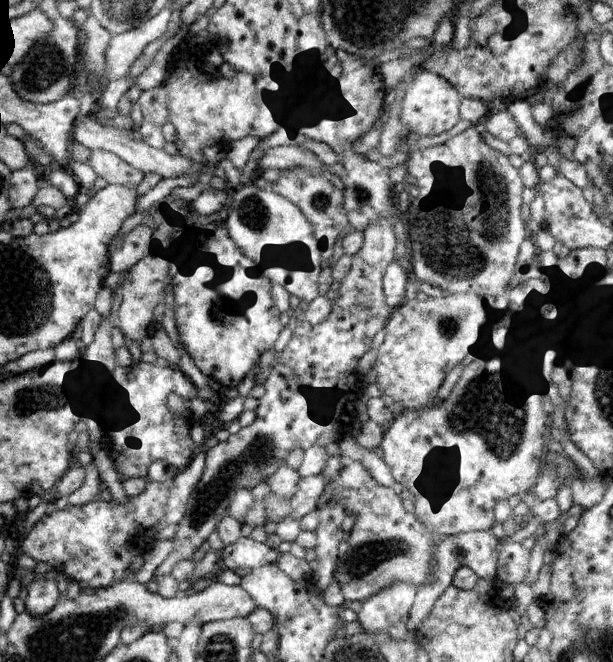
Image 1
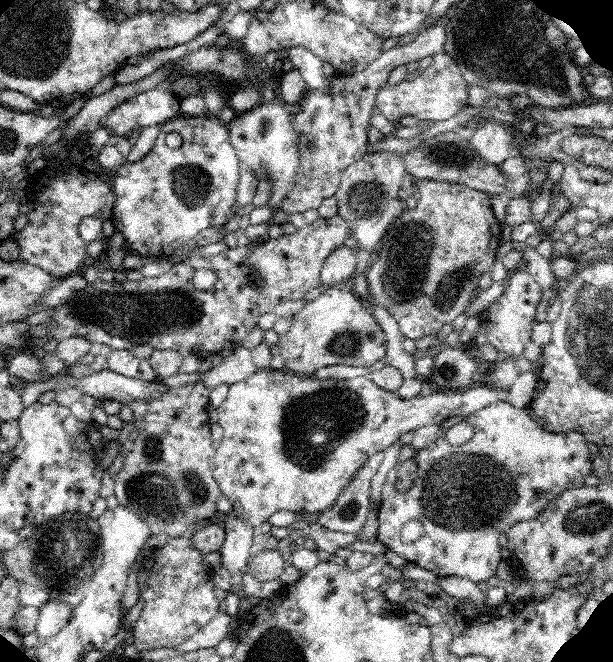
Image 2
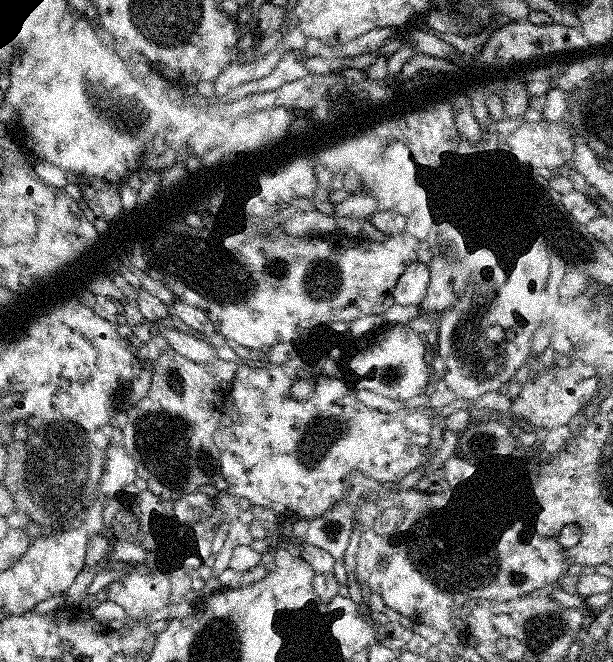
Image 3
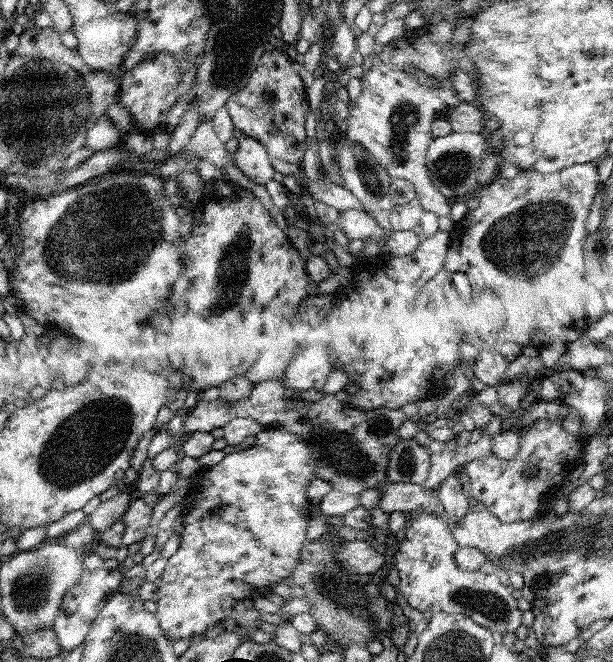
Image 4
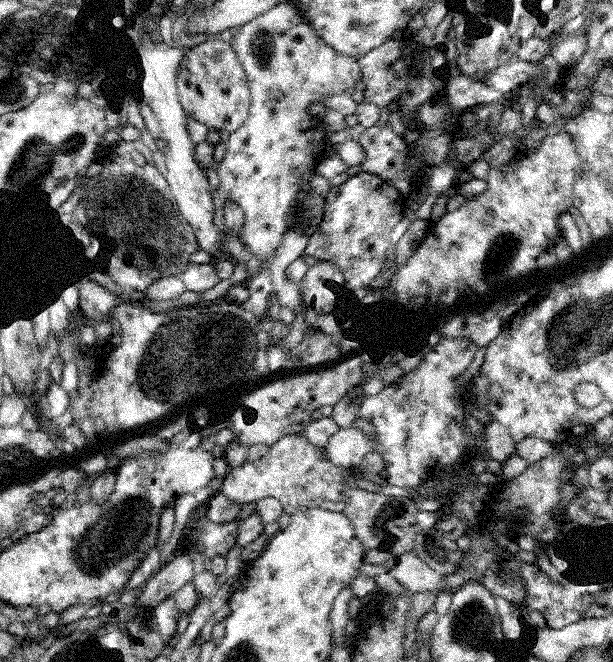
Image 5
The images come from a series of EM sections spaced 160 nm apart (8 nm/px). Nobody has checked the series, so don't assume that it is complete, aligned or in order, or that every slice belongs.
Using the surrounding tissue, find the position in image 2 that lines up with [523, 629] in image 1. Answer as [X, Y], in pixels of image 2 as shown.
[222, 612]

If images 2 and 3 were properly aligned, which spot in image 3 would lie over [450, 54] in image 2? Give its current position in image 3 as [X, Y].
[564, 104]

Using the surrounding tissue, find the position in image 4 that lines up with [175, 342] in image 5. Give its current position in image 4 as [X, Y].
[78, 228]

